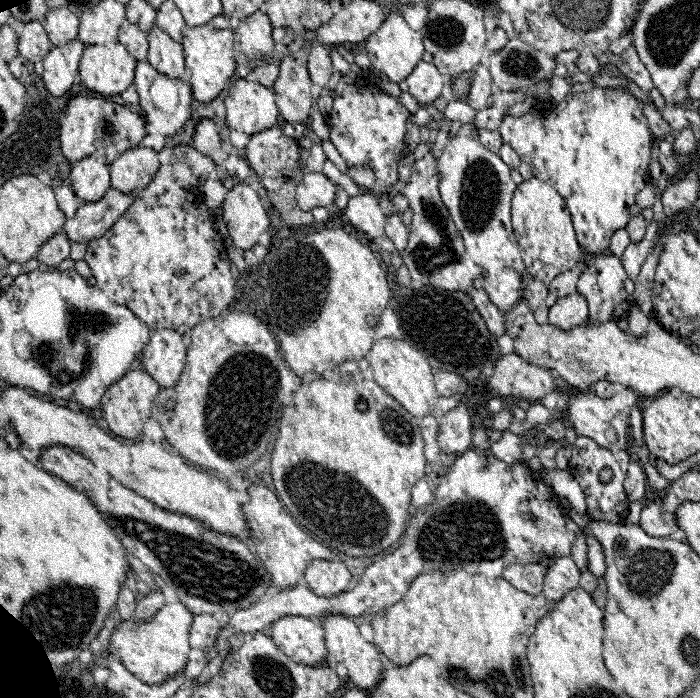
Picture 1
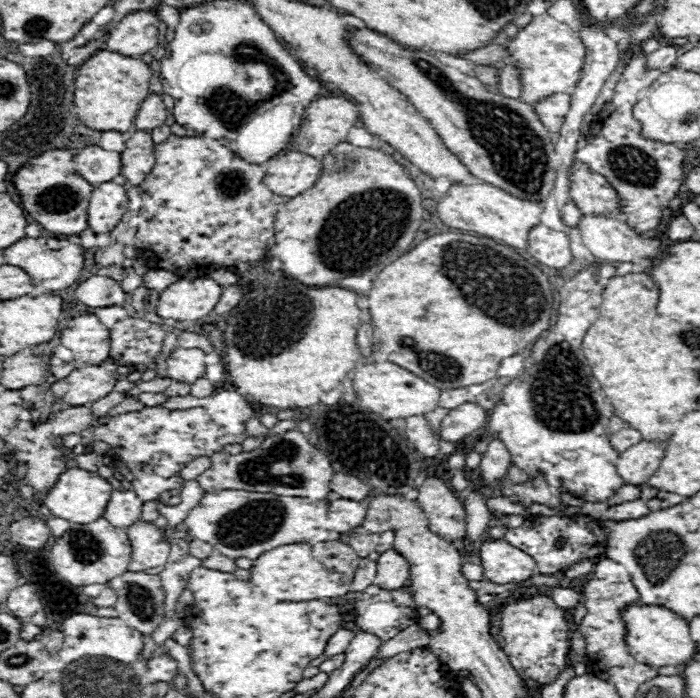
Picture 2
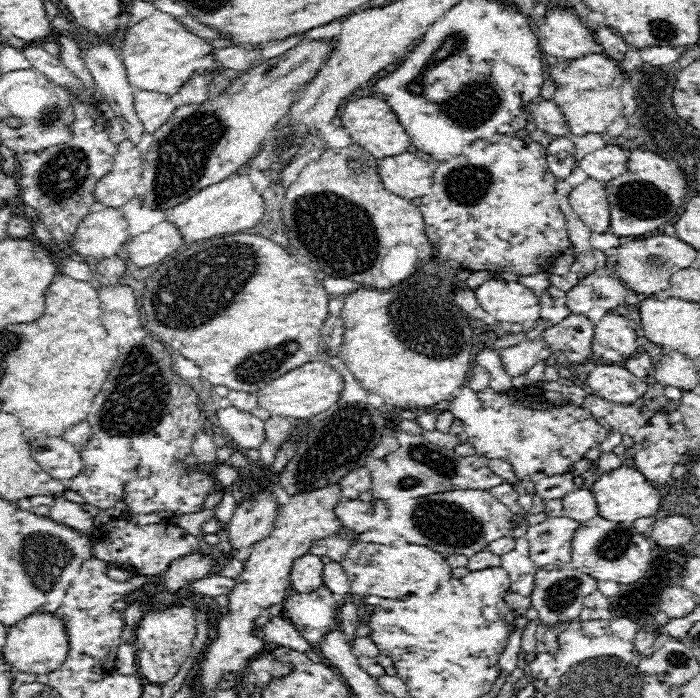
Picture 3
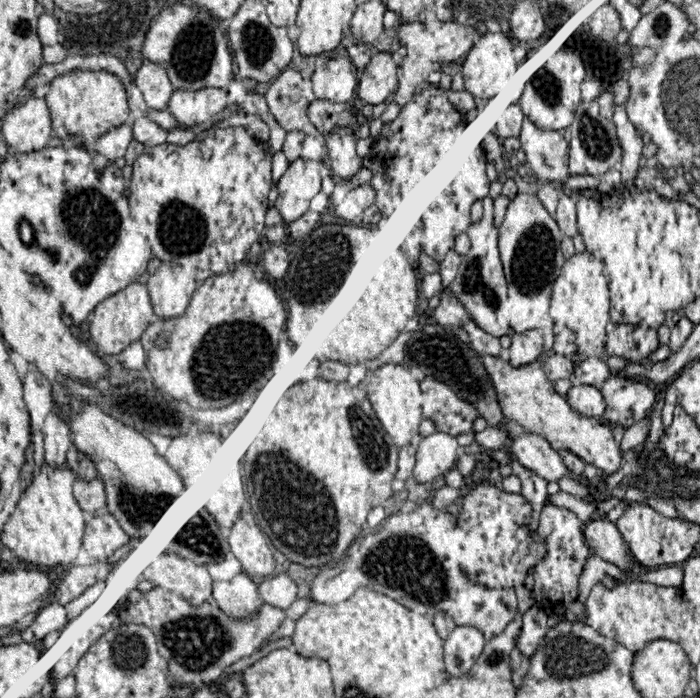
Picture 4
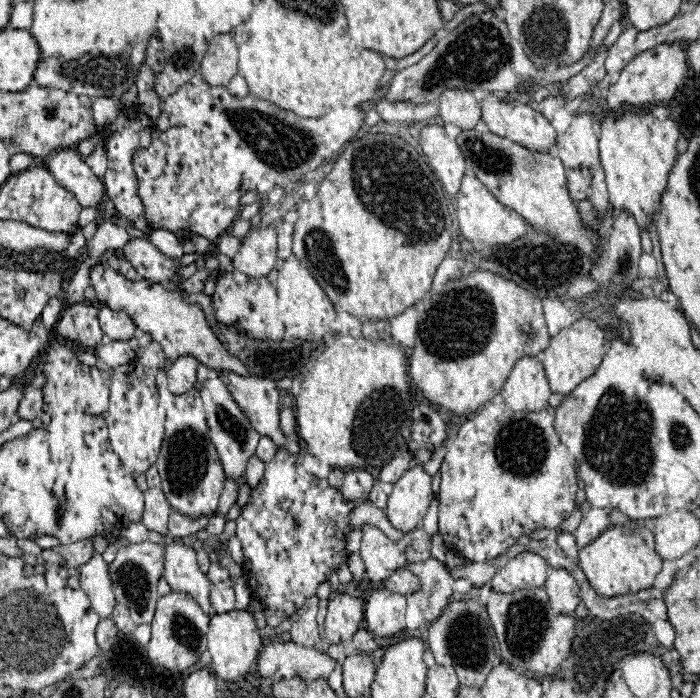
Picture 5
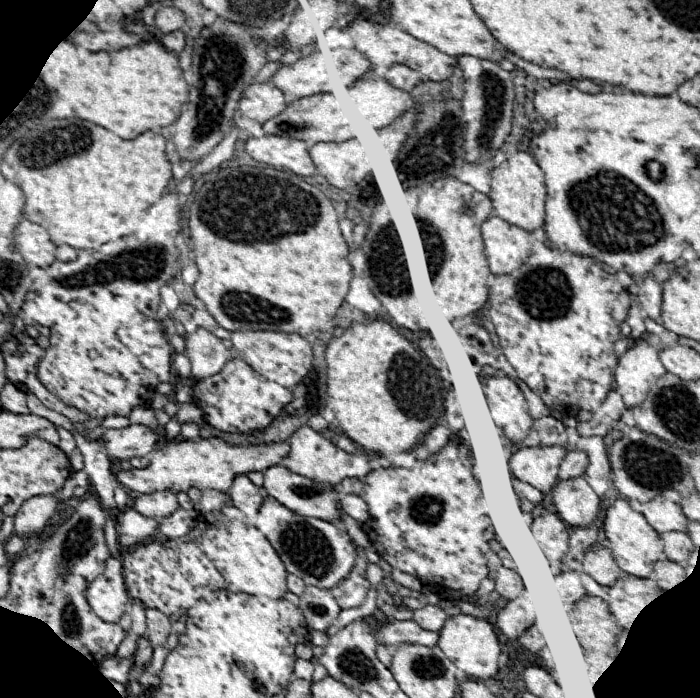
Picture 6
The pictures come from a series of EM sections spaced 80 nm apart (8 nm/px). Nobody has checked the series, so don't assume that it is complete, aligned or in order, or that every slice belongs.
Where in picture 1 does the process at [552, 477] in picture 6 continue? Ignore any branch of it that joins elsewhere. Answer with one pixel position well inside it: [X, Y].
[315, 189]

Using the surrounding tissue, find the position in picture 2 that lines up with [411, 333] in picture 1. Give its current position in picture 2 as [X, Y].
[355, 412]

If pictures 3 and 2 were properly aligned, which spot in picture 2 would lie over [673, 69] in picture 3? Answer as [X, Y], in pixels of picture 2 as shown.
[26, 69]

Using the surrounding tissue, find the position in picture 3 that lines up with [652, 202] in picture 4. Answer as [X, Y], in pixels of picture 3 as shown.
[501, 645]

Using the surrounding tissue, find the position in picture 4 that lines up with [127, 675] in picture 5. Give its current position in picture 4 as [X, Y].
[605, 46]

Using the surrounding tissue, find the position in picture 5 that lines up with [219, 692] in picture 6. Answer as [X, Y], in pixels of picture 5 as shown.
[24, 498]

